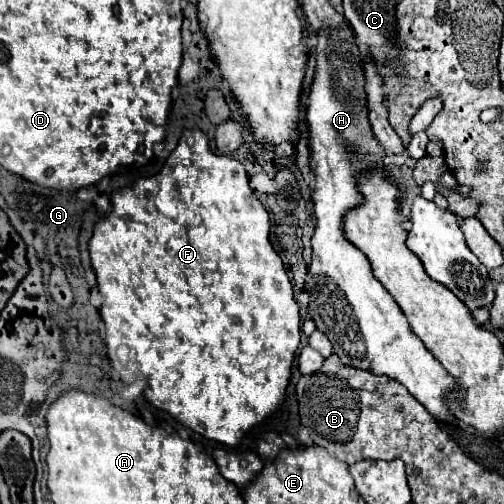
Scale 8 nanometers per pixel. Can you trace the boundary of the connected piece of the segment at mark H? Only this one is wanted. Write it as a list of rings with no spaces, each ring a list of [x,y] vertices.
[[[347,25],[343,31],[333,31],[331,35],[319,35],[315,49],[315,77],[311,83],[311,95],[307,105],[307,123],[309,123],[309,147],[313,159],[315,173],[315,217],[317,229],[313,235],[313,263],[309,265],[309,273],[305,279],[305,291],[309,295],[309,315],[315,321],[317,329],[327,335],[333,345],[333,353],[339,355],[341,363],[371,371],[375,375],[385,375],[403,387],[407,387],[409,395],[413,395],[439,423],[457,425],[457,417],[449,411],[447,397],[457,387],[455,379],[445,371],[445,367],[425,349],[421,339],[413,335],[403,311],[397,307],[395,299],[377,283],[371,273],[369,259],[351,243],[347,243],[341,225],[343,215],[361,203],[361,193],[357,191],[357,173],[365,169],[385,169],[385,151],[375,139],[369,119],[367,119],[367,103],[365,103],[365,77],[361,67],[361,51],[357,47],[353,29]]]

